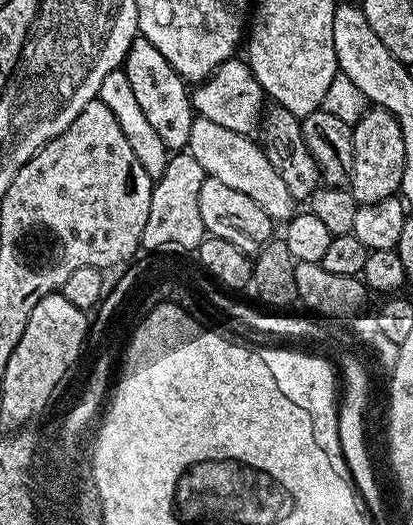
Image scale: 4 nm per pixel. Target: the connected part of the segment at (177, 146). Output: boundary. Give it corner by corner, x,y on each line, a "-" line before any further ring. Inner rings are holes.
141,36
135,38
128,48
124,69
128,81
132,83
132,92
144,111
144,116
148,116
148,124
152,124
156,136
164,140
167,150
185,151
188,147
188,132
192,132
192,124
196,117
187,83
174,71
172,64
168,64
168,60
160,56
160,51

